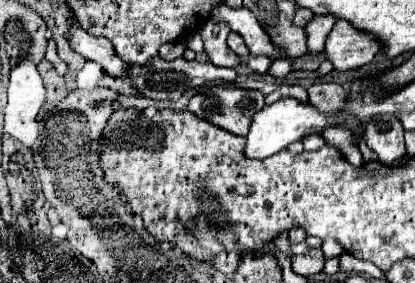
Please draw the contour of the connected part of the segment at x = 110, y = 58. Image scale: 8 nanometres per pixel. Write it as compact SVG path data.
M73 26L69 32L69 40L75 52L79 52L83 58L97 62L107 74L117 76L117 78L125 78L129 66L125 62L121 62L121 58L117 58L113 46L109 40L105 38L97 38L87 34L85 30Z

